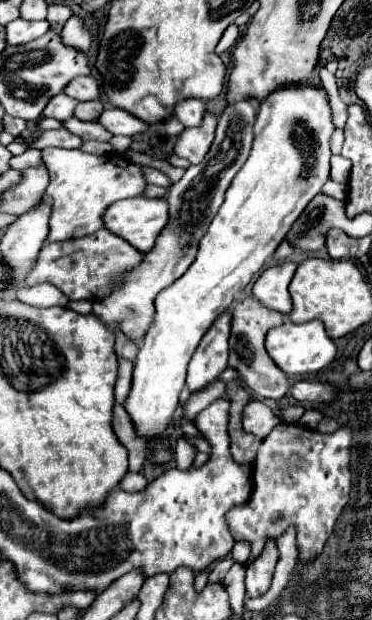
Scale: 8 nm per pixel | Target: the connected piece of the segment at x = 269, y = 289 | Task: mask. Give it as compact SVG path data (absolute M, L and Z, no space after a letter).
M282 262L264 270L254 284L254 290L252 290L254 298L260 300L266 308L288 316L292 310L288 284L294 272L296 272L296 264L292 262Z

